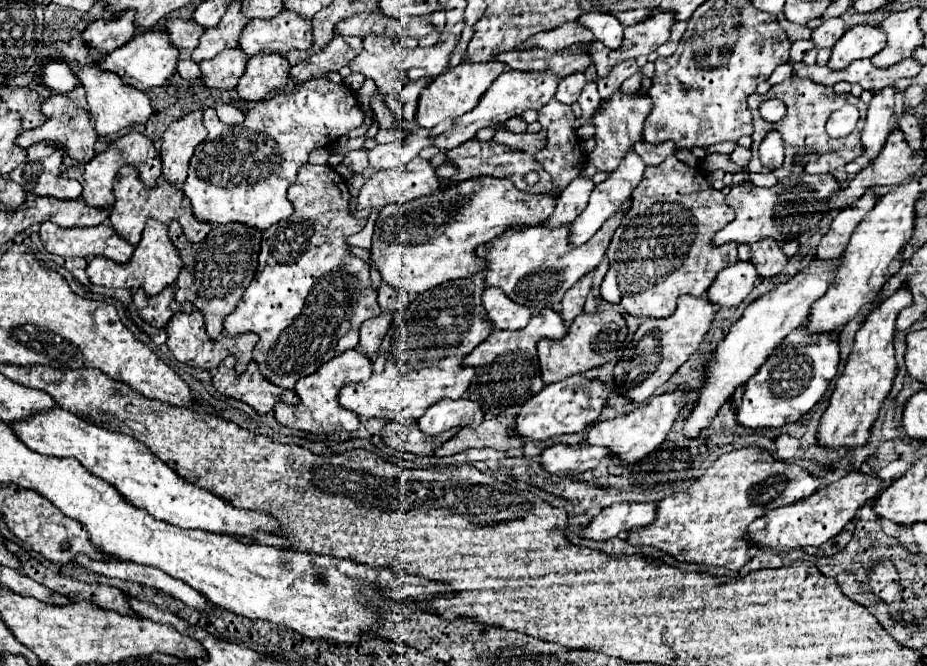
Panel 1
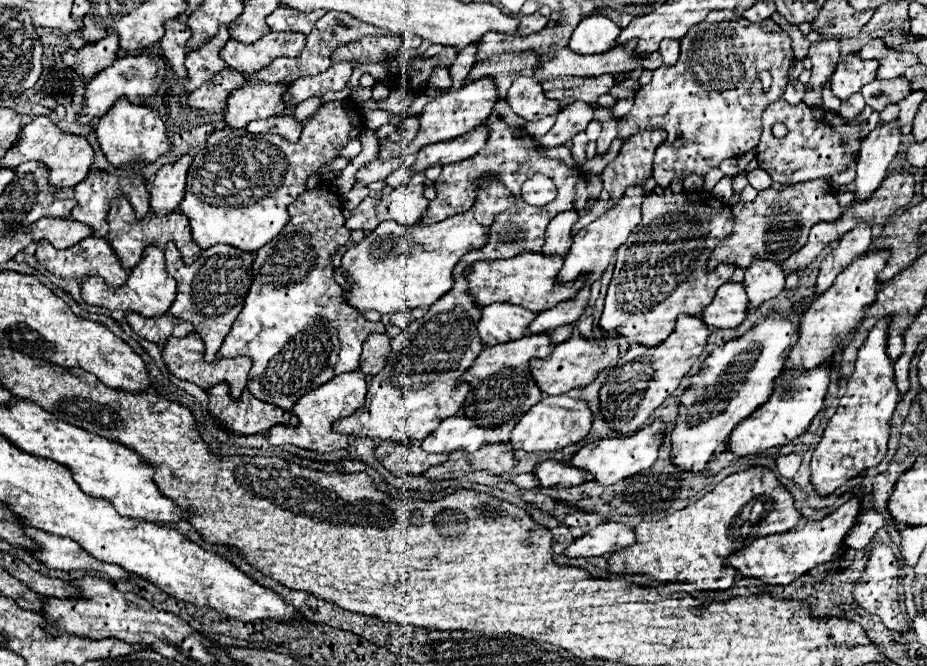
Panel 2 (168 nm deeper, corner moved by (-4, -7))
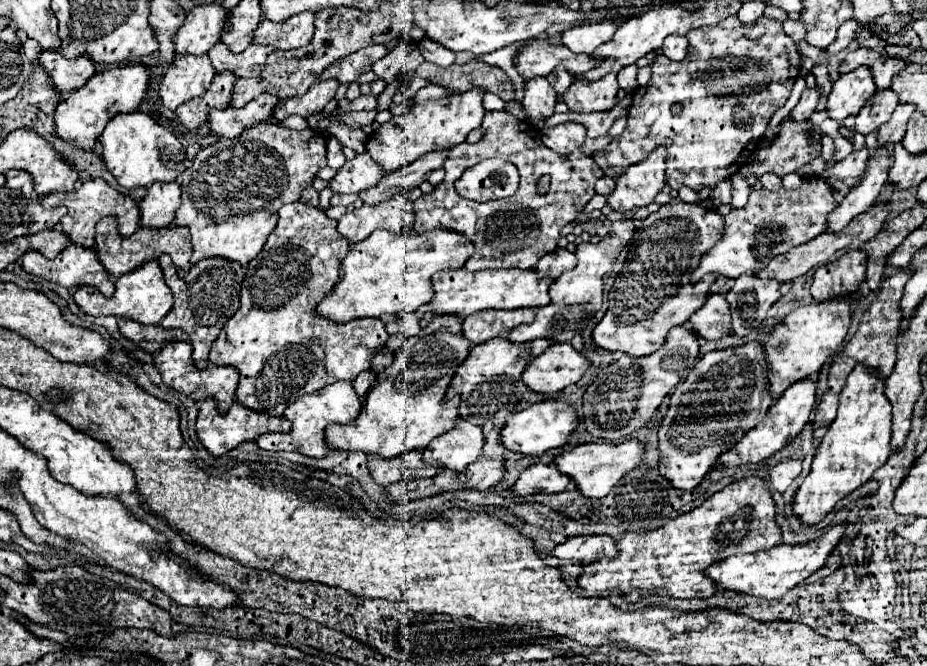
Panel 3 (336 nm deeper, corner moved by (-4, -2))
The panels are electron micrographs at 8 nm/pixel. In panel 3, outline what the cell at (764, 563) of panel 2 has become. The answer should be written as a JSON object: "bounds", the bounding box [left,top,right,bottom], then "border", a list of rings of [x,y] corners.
{"bounds":[706,523,844,599],"border":[[[844,523],[832,527],[828,533],[824,533],[818,541],[806,543],[806,545],[778,545],[770,547],[768,551],[758,551],[754,555],[732,555],[728,559],[722,559],[706,569],[706,577],[712,579],[716,585],[736,591],[736,593],[746,593],[752,597],[762,597],[762,599],[780,599],[802,583],[806,577],[810,577],[814,571],[818,571],[824,563],[826,557],[832,553],[832,549],[838,545],[838,541],[844,535]]]}

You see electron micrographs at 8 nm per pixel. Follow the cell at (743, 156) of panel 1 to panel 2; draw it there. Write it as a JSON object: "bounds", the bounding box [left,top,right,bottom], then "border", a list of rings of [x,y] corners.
{"bounds":[746,168,772,190],"border":[[[762,168],[750,170],[746,176],[748,176],[748,182],[750,182],[750,186],[754,186],[756,190],[766,190],[766,188],[772,184],[770,176],[768,176],[768,174],[766,174]]]}

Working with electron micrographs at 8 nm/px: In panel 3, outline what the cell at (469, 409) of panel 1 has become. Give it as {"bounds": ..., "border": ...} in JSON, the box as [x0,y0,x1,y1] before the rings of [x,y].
{"bounds":[422,421,482,473],"border":[[[462,421],[460,427],[454,427],[442,435],[442,439],[434,439],[434,443],[430,443],[430,447],[422,453],[422,459],[426,463],[436,461],[438,467],[452,473],[462,473],[480,457],[482,445],[482,429],[470,421]]]}

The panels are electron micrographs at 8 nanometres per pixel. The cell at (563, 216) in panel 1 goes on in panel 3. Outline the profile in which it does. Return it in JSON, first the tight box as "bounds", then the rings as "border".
{"bounds":[536,249,578,279],"border":[[[558,249],[550,255],[544,255],[538,265],[536,265],[536,273],[540,279],[558,279],[562,275],[562,271],[570,271],[574,269],[574,265],[578,263],[576,255],[570,253],[568,249]]]}

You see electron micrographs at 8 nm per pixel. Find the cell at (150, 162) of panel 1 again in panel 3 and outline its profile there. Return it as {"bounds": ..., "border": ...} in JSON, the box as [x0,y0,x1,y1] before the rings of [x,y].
{"bounds":[42,179,138,249],"border":[[[92,179],[86,183],[78,183],[78,187],[70,193],[54,193],[42,199],[42,207],[46,209],[60,207],[60,205],[68,209],[68,213],[60,221],[62,233],[68,235],[74,245],[82,245],[86,249],[94,247],[94,225],[102,217],[116,217],[120,235],[132,235],[138,229],[138,205],[130,197],[124,197],[122,193],[112,189],[104,179]]]}

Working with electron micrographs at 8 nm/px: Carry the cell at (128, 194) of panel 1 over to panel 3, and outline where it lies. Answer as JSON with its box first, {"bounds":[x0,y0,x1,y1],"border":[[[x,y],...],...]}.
{"bounds":[94,217,192,279],"border":[[[106,217],[100,219],[96,225],[96,247],[94,251],[98,253],[98,261],[104,265],[106,273],[112,279],[118,279],[126,273],[132,273],[134,269],[142,267],[146,261],[158,259],[160,255],[168,253],[172,257],[172,263],[178,271],[180,277],[184,277],[190,271],[190,255],[192,255],[192,247],[190,247],[190,235],[186,231],[186,227],[168,227],[166,231],[148,231],[148,229],[140,229],[130,237],[122,237],[116,231],[116,219],[114,217]]]}

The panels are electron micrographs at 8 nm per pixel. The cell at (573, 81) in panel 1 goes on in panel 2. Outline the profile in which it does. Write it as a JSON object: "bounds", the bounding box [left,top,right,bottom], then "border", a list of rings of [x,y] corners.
{"bounds":[540,100,592,148],"border":[[[574,100],[558,112],[556,124],[540,138],[540,144],[552,148],[570,142],[570,138],[576,132],[582,132],[590,120],[592,120],[592,106],[582,100]]]}

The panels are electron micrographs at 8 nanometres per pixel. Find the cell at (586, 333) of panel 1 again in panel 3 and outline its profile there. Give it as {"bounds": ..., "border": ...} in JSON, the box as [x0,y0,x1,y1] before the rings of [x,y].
{"bounds":[522,343,588,395],"border":[[[554,343],[526,367],[522,381],[534,393],[554,395],[578,383],[588,367],[586,357],[570,343]]]}

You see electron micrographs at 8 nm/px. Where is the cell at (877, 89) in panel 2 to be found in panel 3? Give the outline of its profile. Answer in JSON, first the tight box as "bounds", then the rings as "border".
{"bounds":[856,89,898,135],"border":[[[890,89],[876,91],[874,99],[870,99],[870,103],[856,117],[856,131],[862,135],[878,131],[880,125],[884,125],[890,119],[896,105],[898,105],[898,95],[894,95],[894,91]]]}

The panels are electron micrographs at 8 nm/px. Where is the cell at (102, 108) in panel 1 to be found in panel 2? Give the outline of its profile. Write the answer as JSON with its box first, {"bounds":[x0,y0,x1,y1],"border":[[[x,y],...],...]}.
{"bounds":[96,98,170,166],"border":[[[118,98],[116,104],[98,120],[96,136],[104,156],[114,166],[134,160],[154,162],[160,154],[166,154],[170,150],[170,140],[166,138],[166,126],[158,116],[158,112],[150,106],[132,104],[128,98]]]}

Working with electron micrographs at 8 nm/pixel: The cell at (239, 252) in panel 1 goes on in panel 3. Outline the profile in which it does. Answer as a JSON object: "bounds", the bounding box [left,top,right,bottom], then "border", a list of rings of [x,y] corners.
{"bounds":[158,255,244,369],"border":[[[162,255],[158,259],[158,263],[162,267],[166,285],[170,287],[170,291],[174,295],[174,305],[172,305],[170,313],[162,319],[160,327],[186,331],[190,337],[190,343],[194,347],[194,351],[192,351],[194,365],[198,369],[206,369],[208,367],[208,351],[210,351],[212,343],[218,339],[224,323],[240,307],[238,299],[240,299],[240,285],[244,279],[242,267],[238,263],[230,263],[224,259],[206,259],[202,263],[196,263],[190,269],[190,273],[186,275],[186,279],[180,279],[176,275],[176,269],[168,255]]]}

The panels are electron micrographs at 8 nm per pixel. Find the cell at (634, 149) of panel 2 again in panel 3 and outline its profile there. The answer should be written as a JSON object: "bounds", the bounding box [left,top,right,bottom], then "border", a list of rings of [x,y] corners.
{"bounds":[608,147,666,213],"border":[[[658,147],[646,161],[628,167],[624,175],[616,179],[616,191],[608,197],[608,205],[614,211],[628,213],[654,203],[654,197],[664,191],[666,185],[666,157],[666,149]]]}

